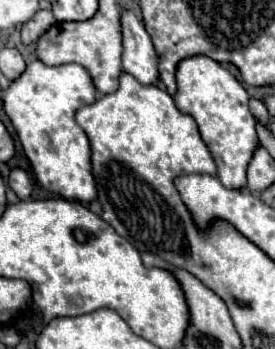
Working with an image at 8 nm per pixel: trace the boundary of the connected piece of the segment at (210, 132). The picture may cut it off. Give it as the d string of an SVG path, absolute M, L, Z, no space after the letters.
M192 55L192 57L182 59L176 69L176 85L178 85L178 89L176 89L174 101L180 111L192 115L194 121L198 123L202 141L206 143L206 147L212 153L212 159L216 163L216 177L228 189L246 189L246 167L248 167L252 153L258 145L258 137L256 137L256 129L254 129L256 121L248 109L246 89L240 85L240 81L226 67L222 67L220 63L216 63L214 59L210 59L206 55Z

